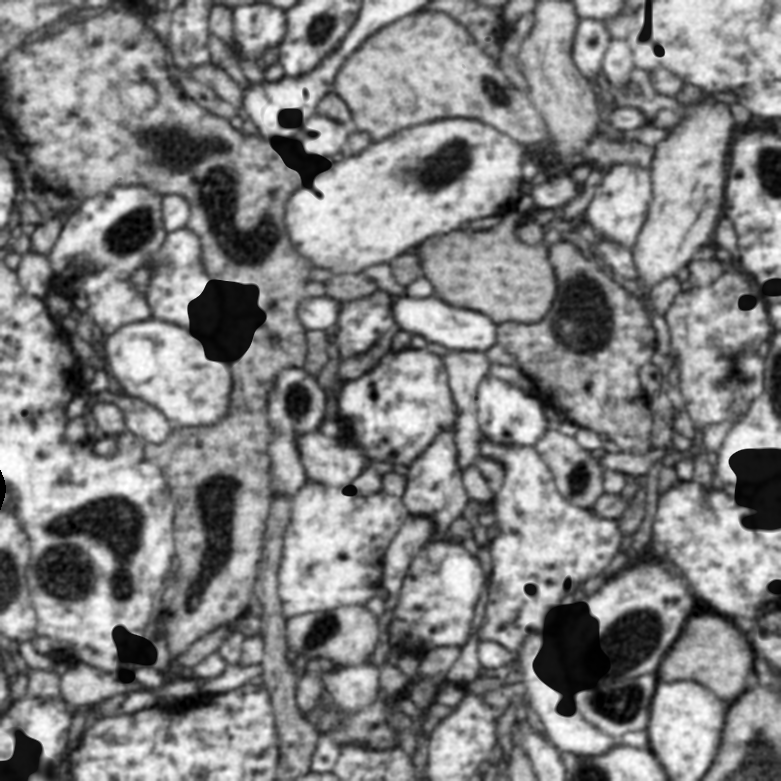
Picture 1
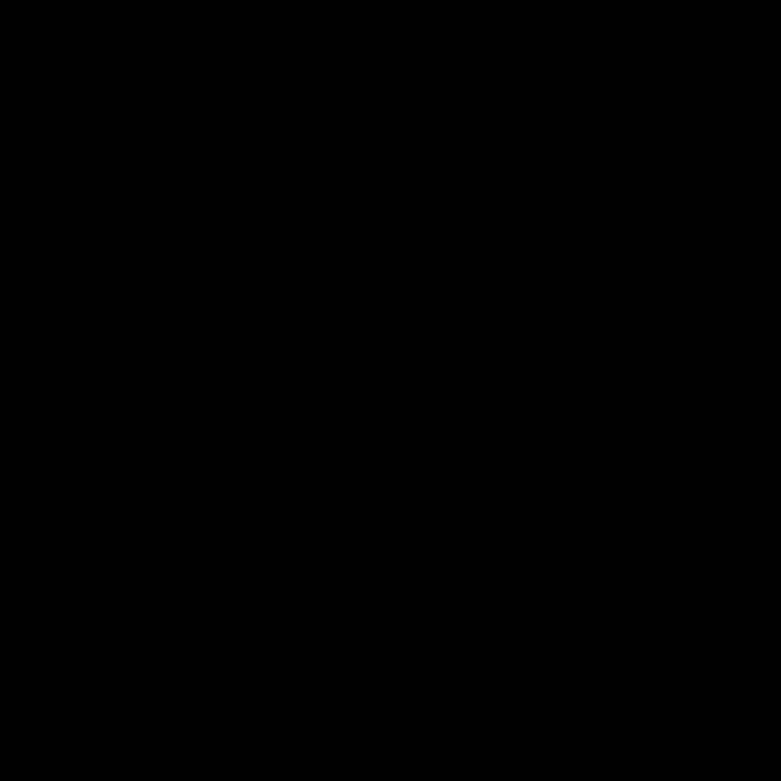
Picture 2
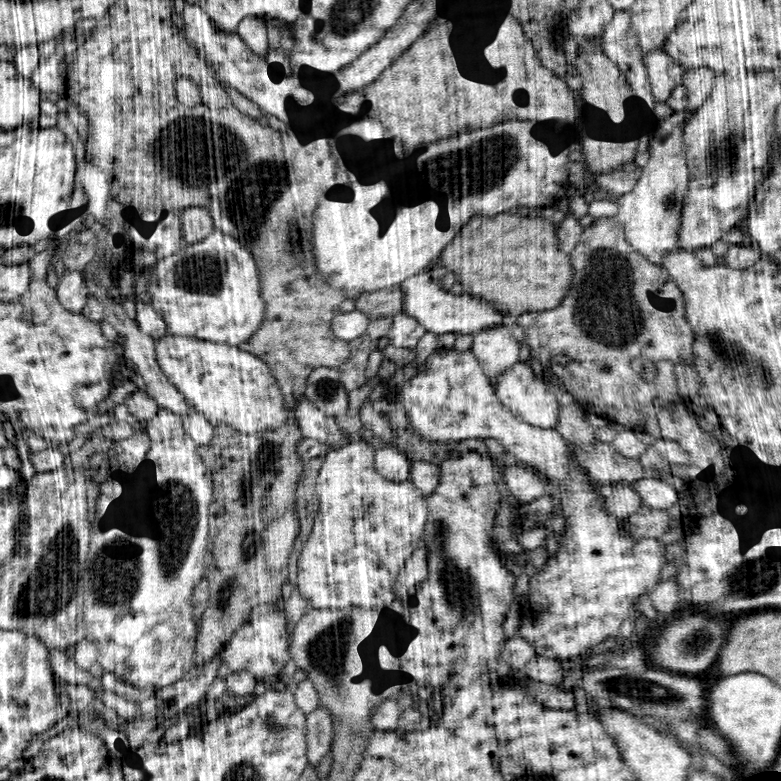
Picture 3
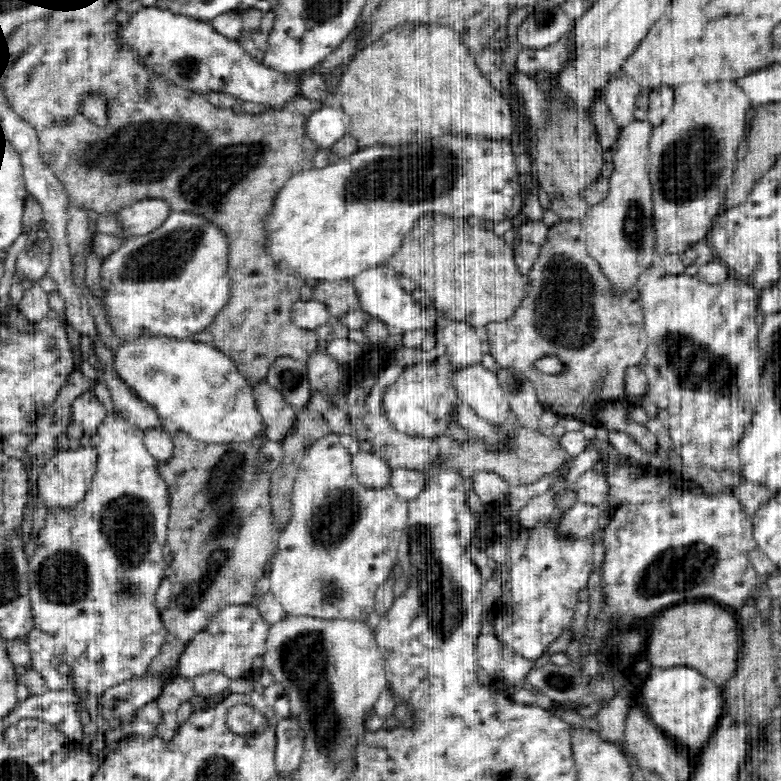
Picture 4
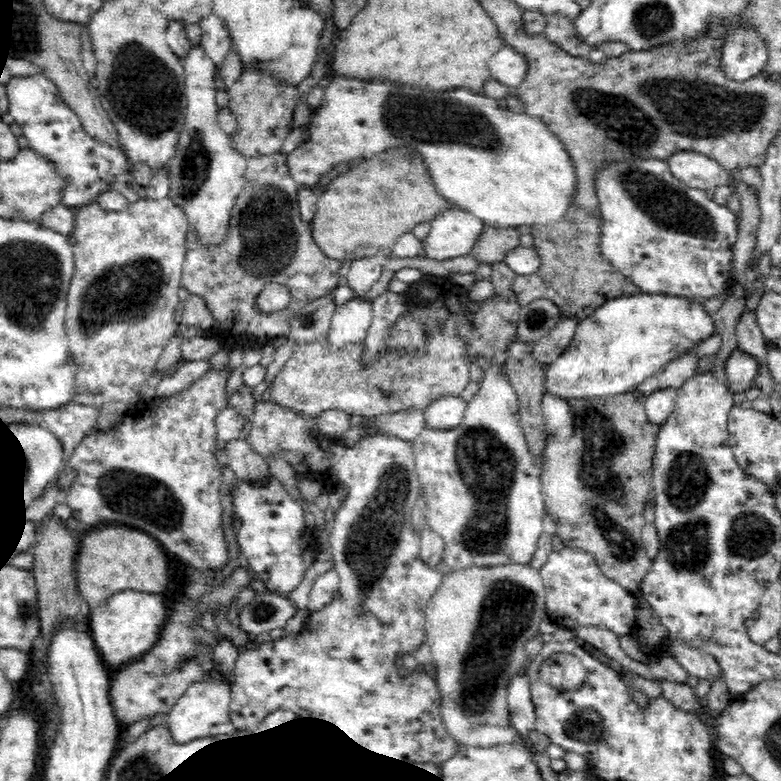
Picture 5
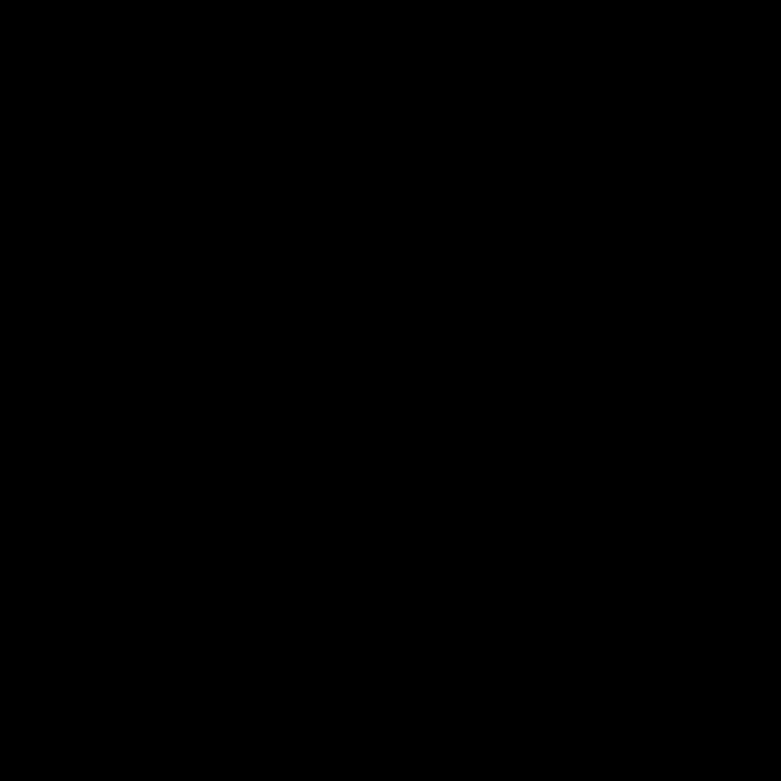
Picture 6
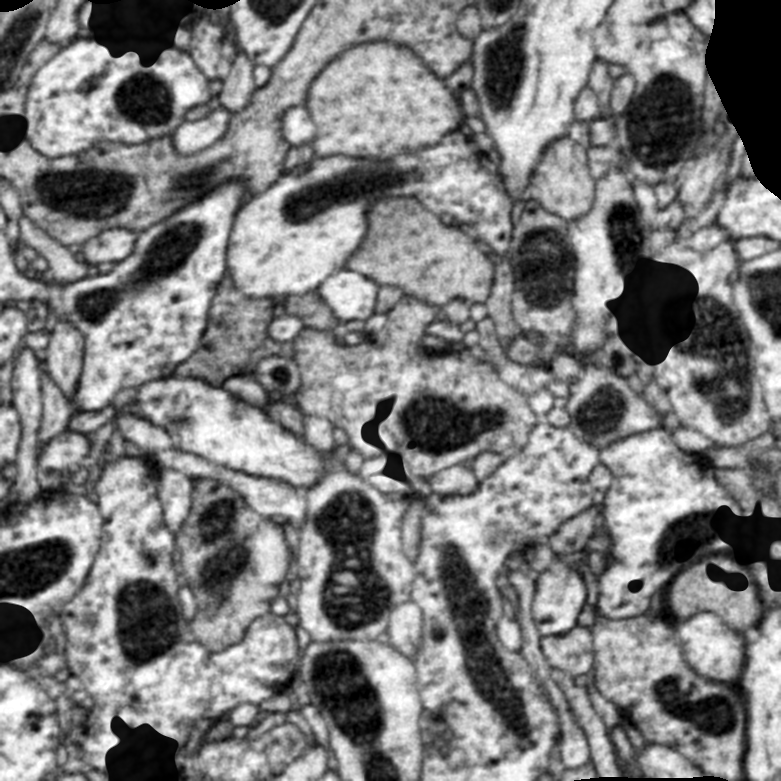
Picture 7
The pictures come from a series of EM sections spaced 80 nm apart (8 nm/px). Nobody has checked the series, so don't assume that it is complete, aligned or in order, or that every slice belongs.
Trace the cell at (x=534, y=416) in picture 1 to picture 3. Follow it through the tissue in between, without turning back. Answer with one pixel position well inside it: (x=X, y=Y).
(x=525, y=394)

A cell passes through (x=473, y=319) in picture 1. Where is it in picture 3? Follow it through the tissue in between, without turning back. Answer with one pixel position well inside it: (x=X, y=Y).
(x=444, y=315)

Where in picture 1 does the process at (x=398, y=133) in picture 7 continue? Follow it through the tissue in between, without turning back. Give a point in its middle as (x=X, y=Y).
(x=426, y=67)

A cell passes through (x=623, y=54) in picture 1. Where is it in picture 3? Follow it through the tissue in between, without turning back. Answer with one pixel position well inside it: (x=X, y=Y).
(x=664, y=75)

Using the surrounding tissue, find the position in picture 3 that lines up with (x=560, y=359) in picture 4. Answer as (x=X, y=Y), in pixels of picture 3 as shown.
(x=597, y=353)

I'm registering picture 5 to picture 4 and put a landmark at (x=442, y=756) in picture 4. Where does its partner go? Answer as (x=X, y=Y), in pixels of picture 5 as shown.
(x=364, y=695)

